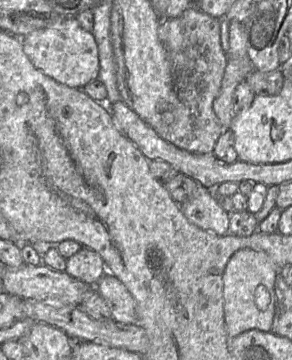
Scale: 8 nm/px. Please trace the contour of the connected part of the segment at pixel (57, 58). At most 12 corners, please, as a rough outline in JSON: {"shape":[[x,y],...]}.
{"shape":[[76,17],[21,38],[45,75],[82,89],[98,78],[98,47]]}

